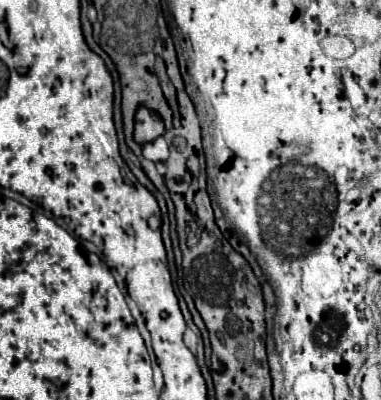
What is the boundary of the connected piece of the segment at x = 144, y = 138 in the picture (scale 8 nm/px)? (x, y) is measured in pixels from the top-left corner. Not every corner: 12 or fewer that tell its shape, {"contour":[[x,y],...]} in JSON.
{"contour":[[135,119],[133,139],[145,145],[163,135],[163,123]]}

